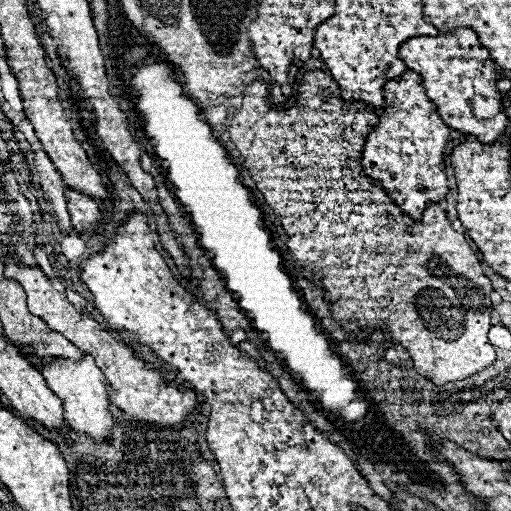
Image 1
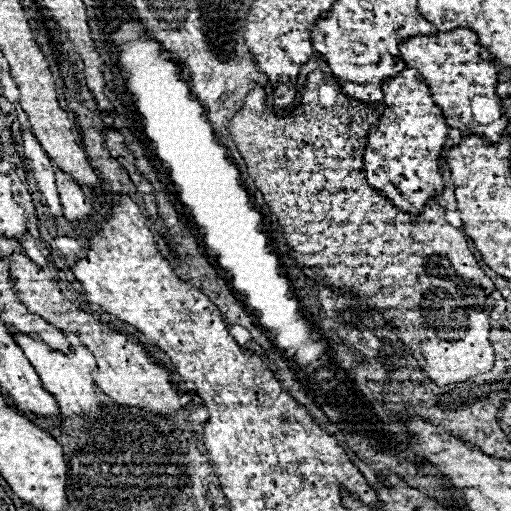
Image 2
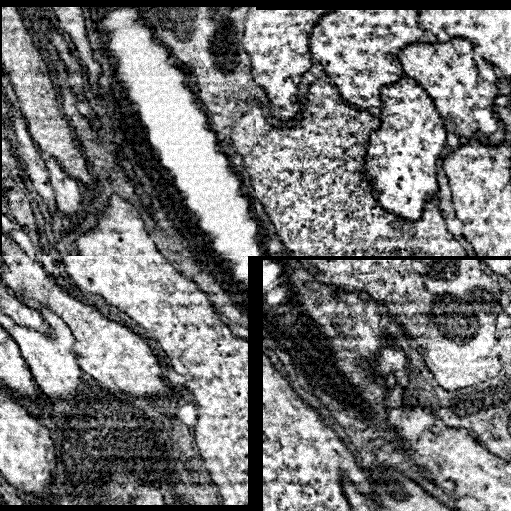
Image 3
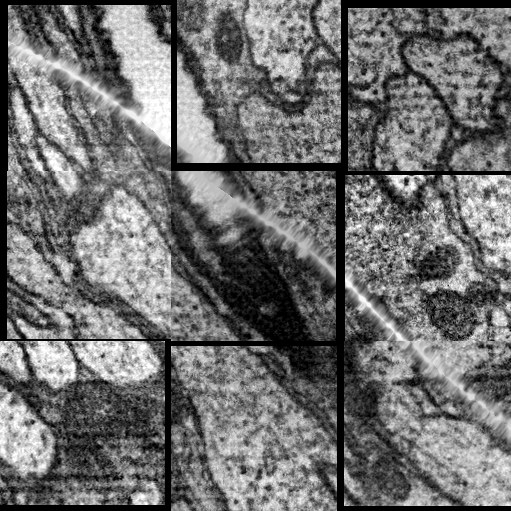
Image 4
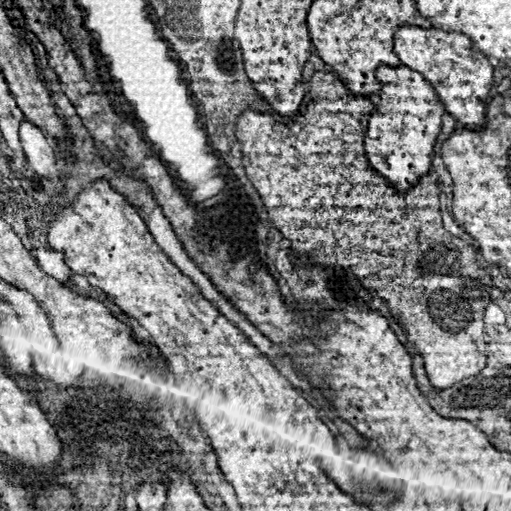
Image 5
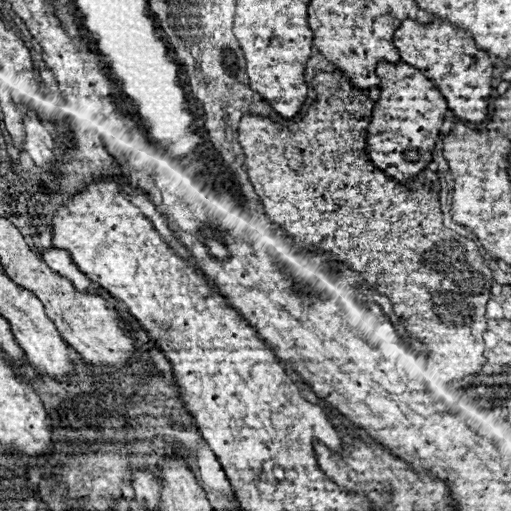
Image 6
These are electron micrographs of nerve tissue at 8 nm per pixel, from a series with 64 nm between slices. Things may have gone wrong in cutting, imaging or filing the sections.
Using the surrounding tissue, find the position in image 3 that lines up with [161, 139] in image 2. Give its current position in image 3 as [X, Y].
[163, 145]

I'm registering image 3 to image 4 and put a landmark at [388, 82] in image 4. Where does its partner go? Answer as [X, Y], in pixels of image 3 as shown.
[383, 86]

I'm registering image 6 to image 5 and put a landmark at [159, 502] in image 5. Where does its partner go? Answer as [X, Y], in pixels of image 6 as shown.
[160, 504]

